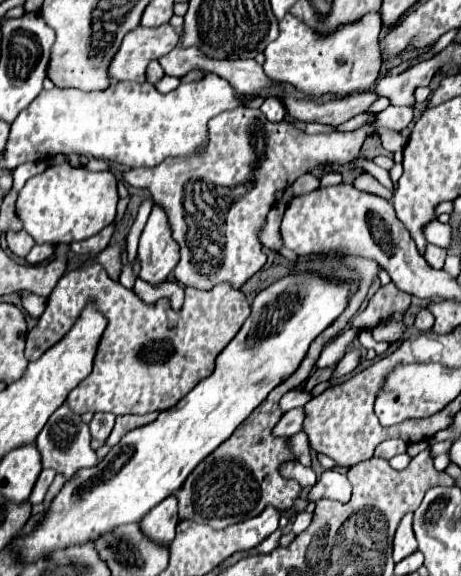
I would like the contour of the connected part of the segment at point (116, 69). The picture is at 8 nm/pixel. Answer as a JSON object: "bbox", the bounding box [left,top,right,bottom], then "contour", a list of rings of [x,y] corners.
{"bbox":[109,23,179,81],"contour":[[[169,23],[161,27],[135,27],[125,35],[113,63],[109,77],[113,81],[145,81],[145,69],[153,59],[167,55],[179,43],[179,33]]]}

